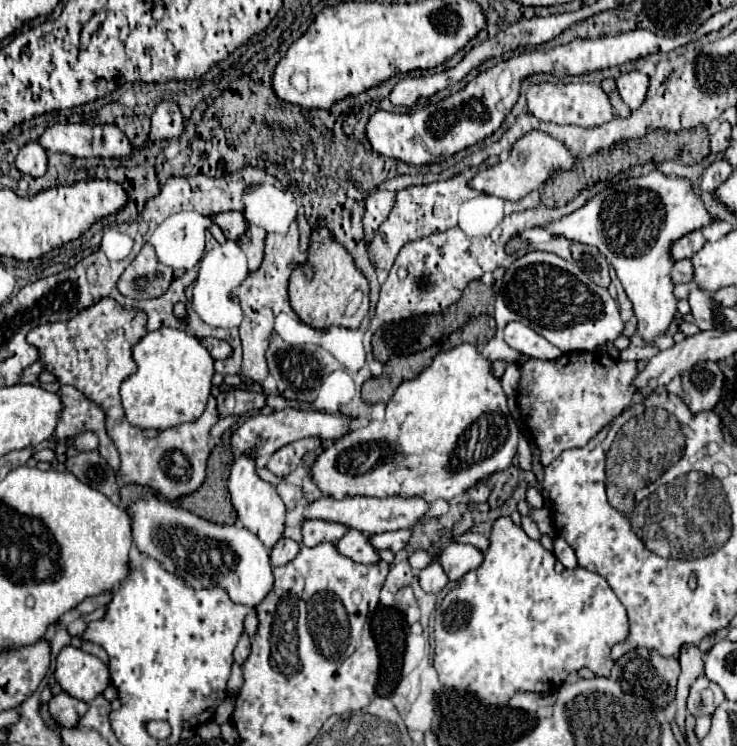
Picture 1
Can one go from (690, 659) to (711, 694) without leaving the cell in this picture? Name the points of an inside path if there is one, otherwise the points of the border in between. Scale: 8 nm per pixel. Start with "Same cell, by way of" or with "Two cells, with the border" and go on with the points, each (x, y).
Two cells, with the border (688, 712), (686, 702), (687, 697), (689, 696), (690, 686), (697, 680), (697, 677), (700, 674), (704, 674)

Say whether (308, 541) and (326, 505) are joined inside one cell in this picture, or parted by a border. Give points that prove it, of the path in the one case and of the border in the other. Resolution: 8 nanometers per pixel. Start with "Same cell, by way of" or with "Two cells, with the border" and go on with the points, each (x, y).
Two cells, with the border (307, 520), (329, 521), (329, 523), (345, 525), (345, 527), (348, 527), (348, 530)

